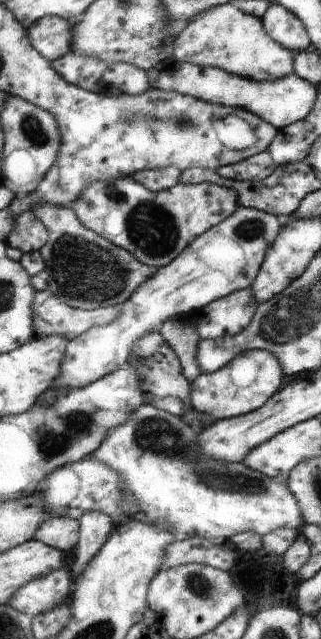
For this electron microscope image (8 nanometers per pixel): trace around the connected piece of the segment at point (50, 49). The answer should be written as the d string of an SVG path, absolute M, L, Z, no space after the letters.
M43 17L28 30L31 46L53 63L70 52L72 25L66 20L57 17Z

